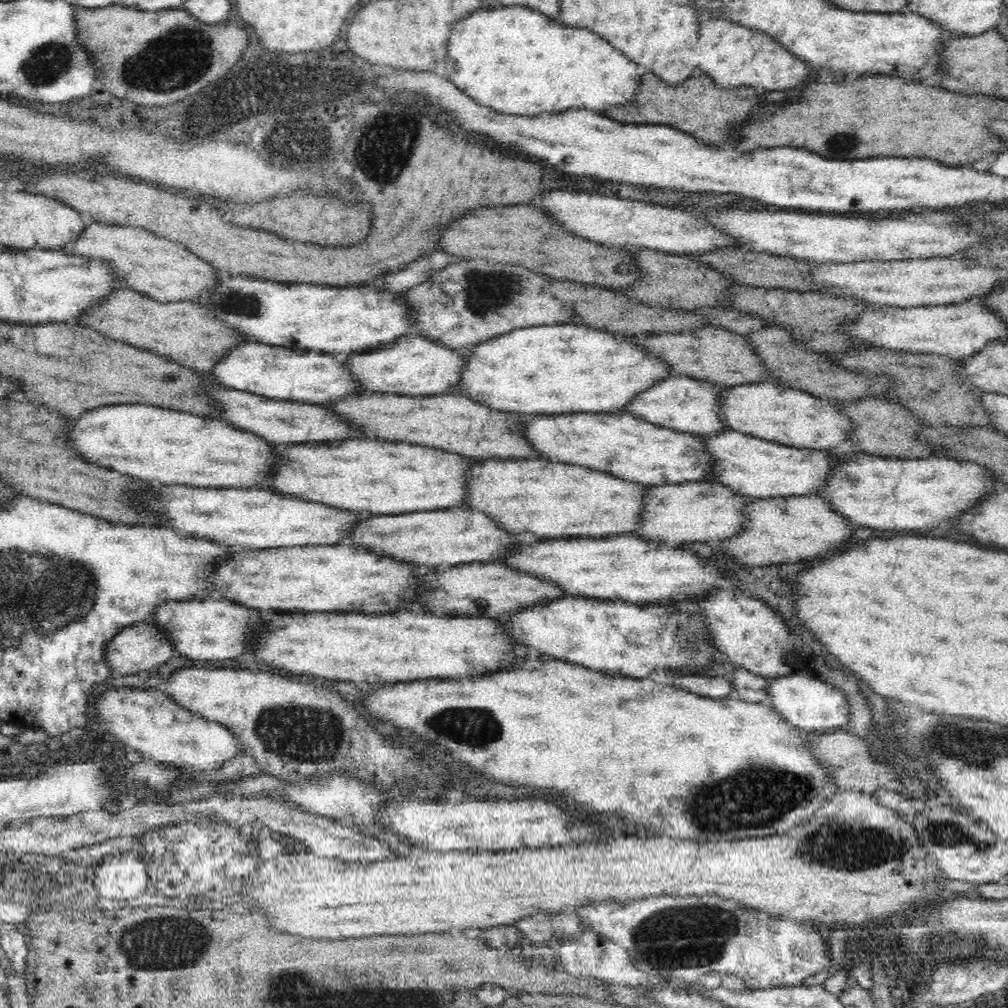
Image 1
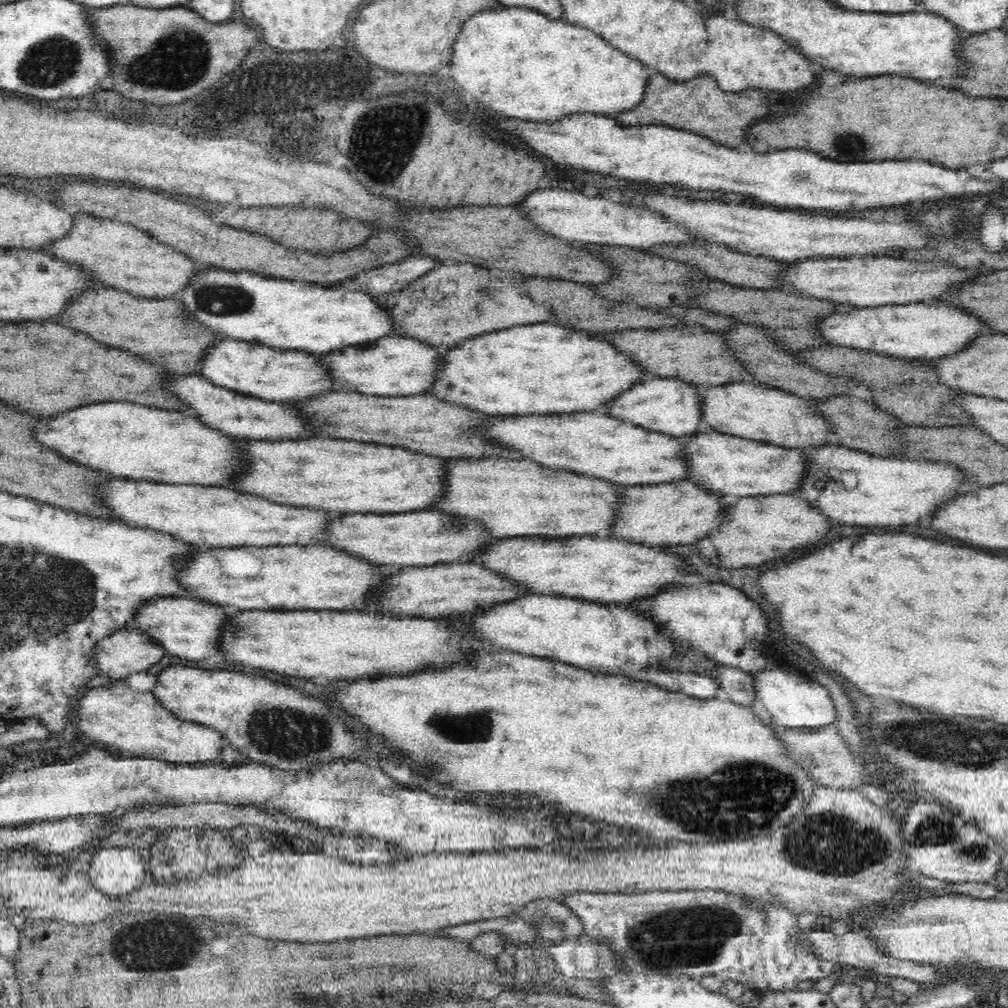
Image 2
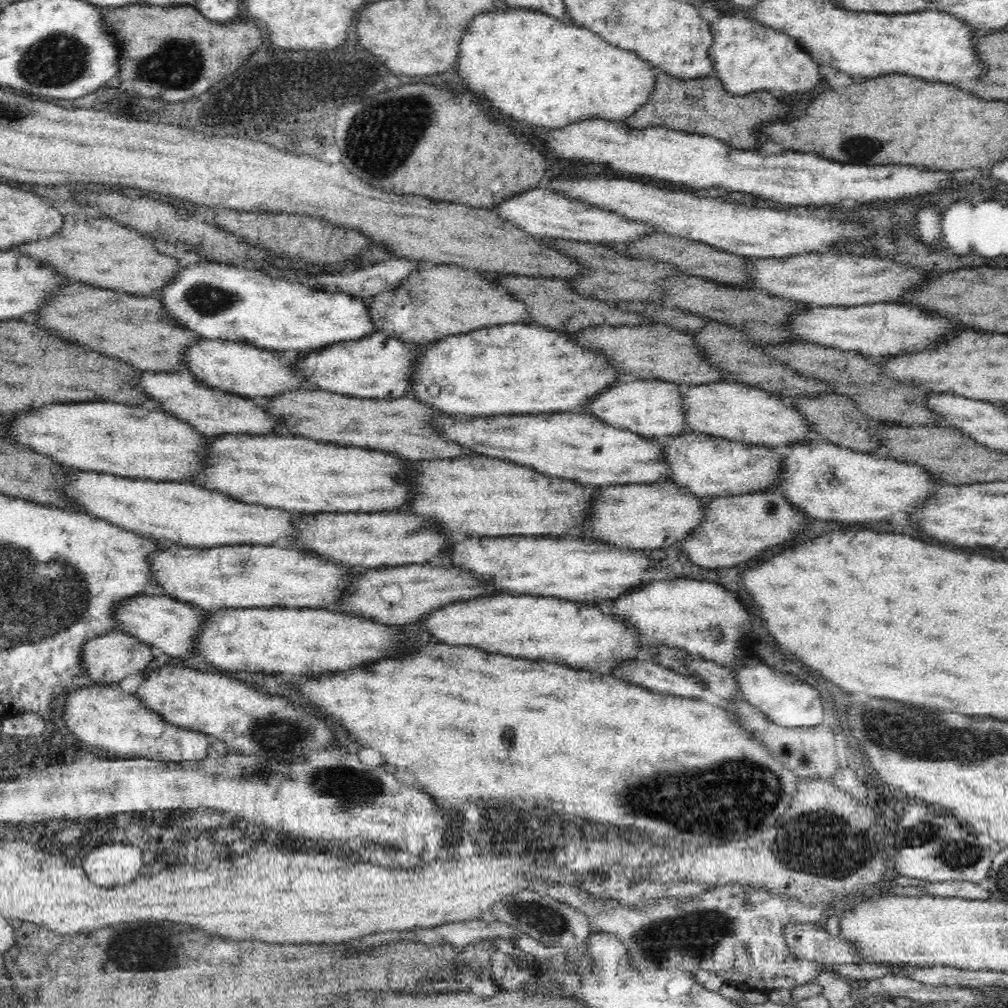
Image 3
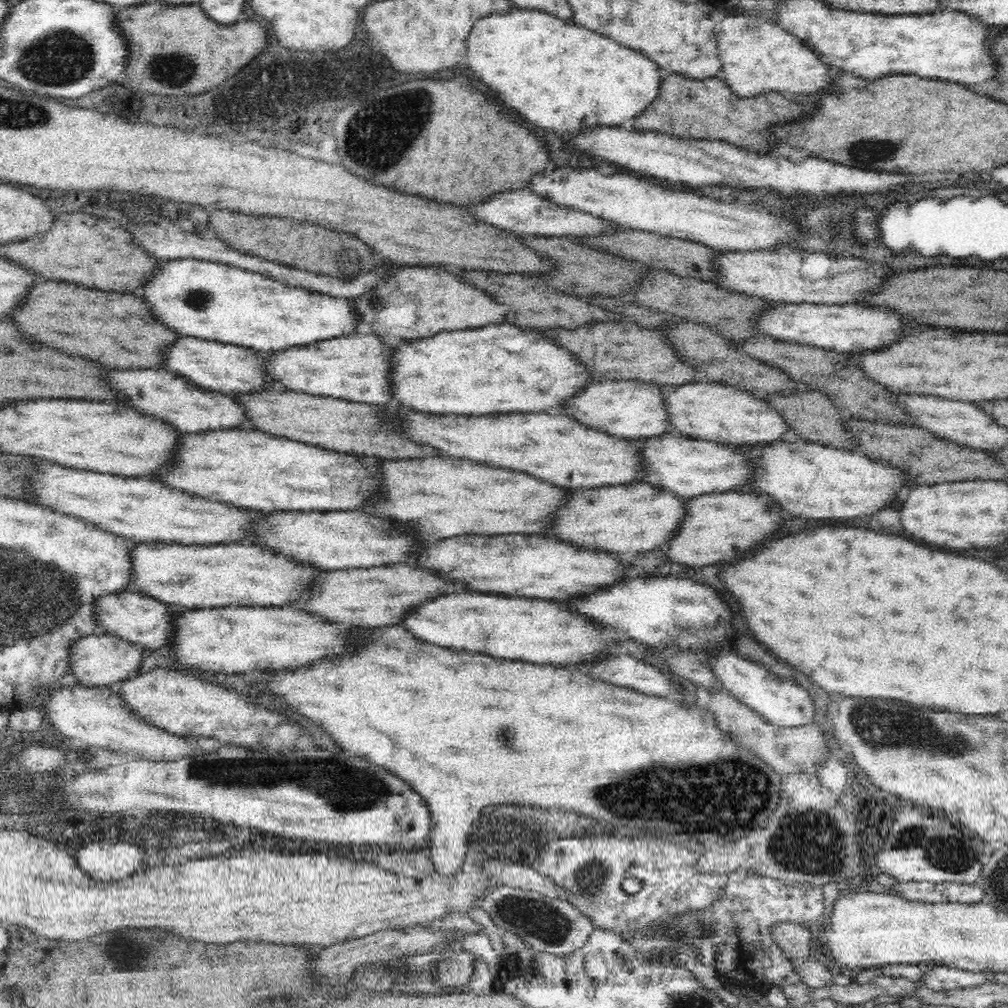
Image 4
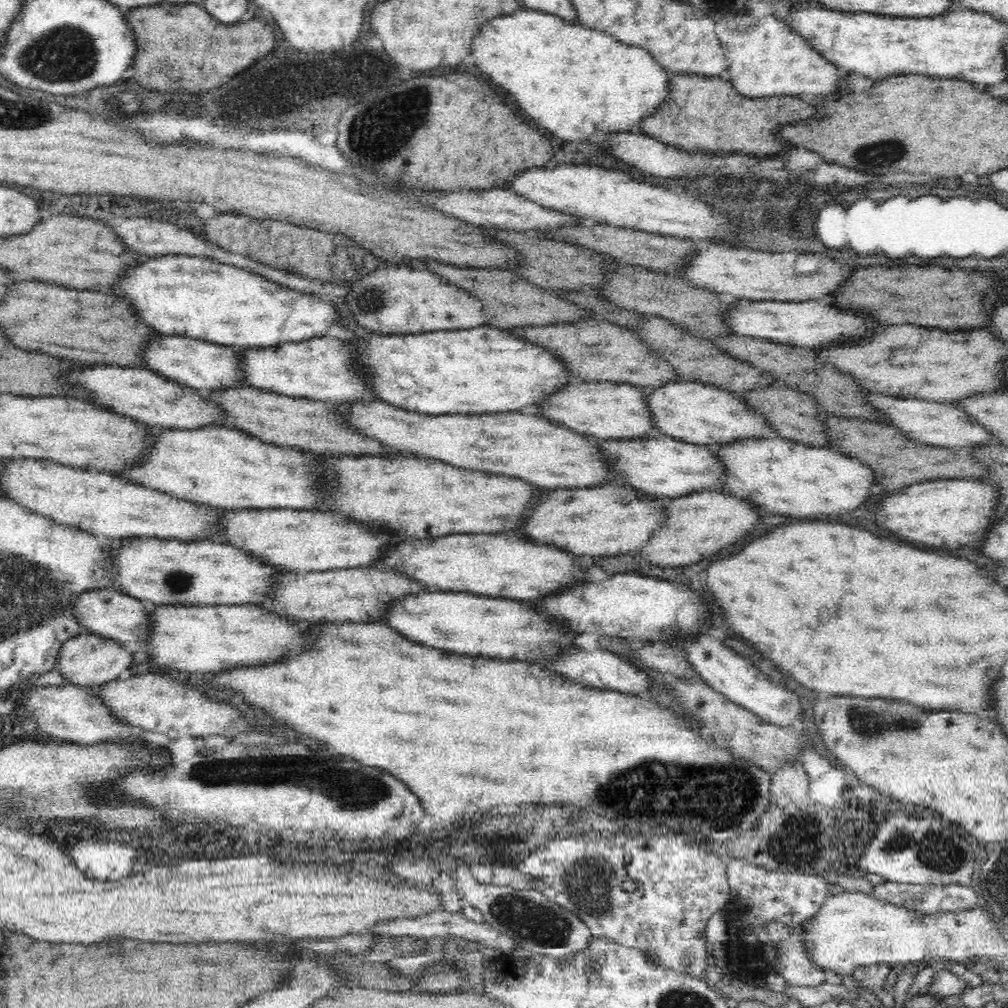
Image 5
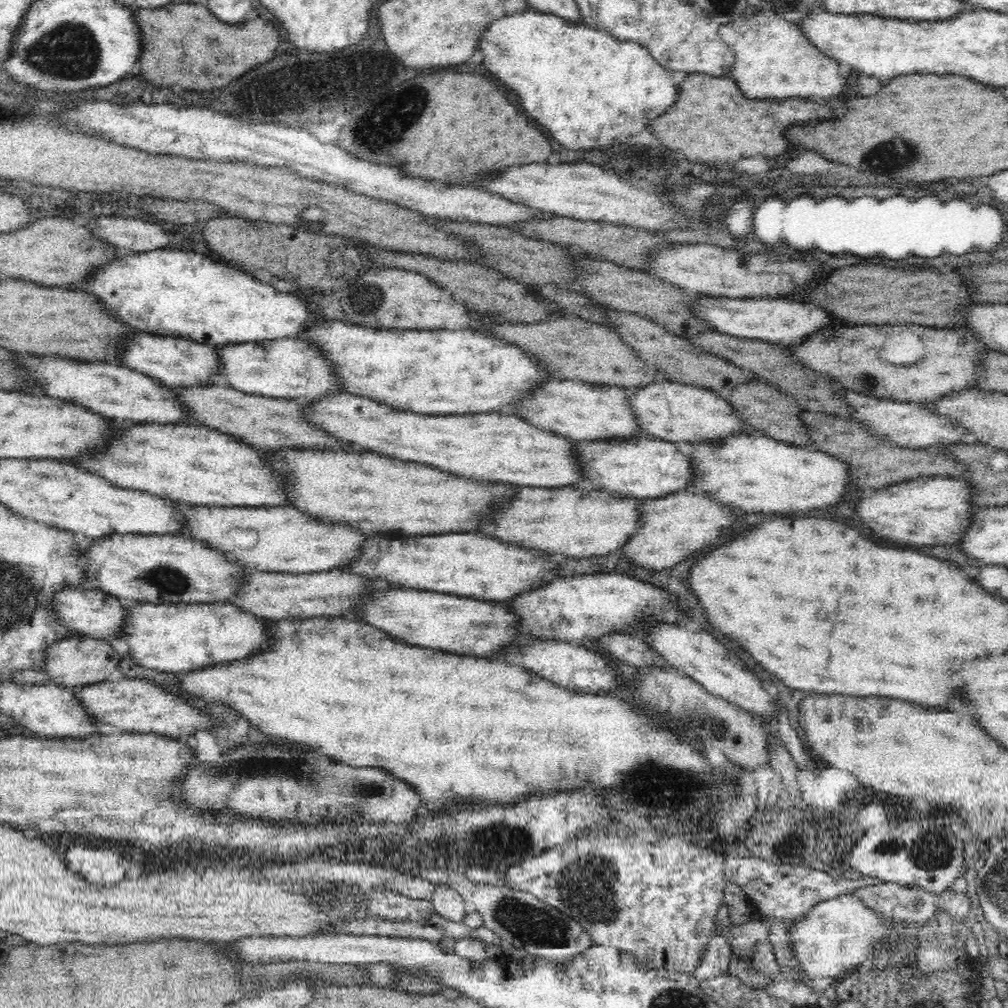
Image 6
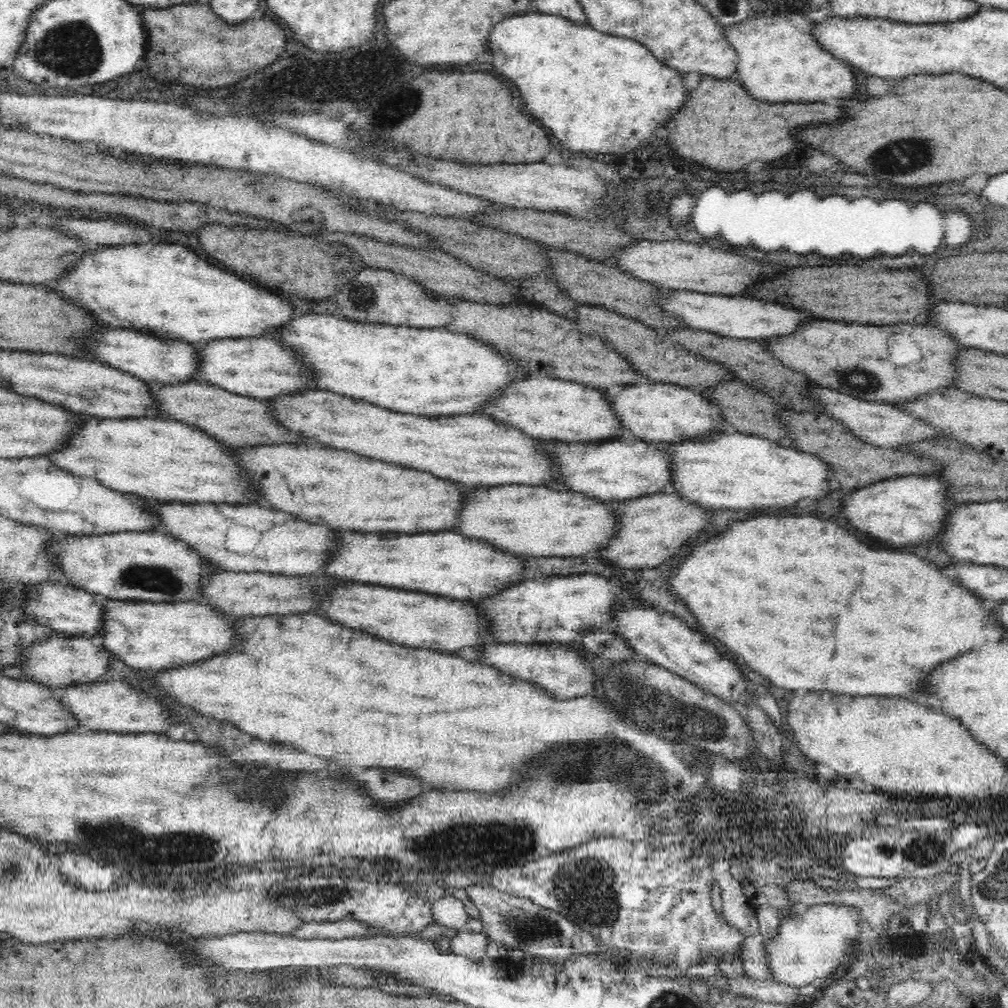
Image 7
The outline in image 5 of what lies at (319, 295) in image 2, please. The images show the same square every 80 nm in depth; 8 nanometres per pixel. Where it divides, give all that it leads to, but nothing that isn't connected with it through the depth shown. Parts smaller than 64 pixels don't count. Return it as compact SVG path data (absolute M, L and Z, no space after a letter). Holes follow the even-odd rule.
M171 255L142 259L136 268L120 276L120 282L111 291L134 300L128 303L136 307L140 319L160 334L190 337L240 349L262 349L312 340L324 336L332 326L342 322L340 310L324 296L298 292L256 273L208 258Z

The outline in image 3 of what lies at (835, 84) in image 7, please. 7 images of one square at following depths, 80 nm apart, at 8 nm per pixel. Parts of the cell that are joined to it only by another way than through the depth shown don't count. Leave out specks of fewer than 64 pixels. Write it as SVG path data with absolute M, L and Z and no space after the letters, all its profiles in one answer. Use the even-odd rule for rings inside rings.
M722 16L710 24L710 34L714 38L708 58L712 60L714 74L722 82L724 90L730 94L746 94L754 90L784 90L784 92L806 92L814 88L820 80L820 70L806 52L794 44L788 36L774 32L772 28L762 28L754 20L736 20Z

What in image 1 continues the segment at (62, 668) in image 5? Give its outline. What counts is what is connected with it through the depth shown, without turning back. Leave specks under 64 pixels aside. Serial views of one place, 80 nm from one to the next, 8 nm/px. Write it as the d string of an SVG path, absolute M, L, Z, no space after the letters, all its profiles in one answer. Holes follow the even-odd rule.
M149 620L147 622L141 621L140 623L134 623L129 627L123 628L108 642L107 646L109 664L114 667L117 675L122 676L134 675L137 672L143 672L145 674L150 668L156 668L156 666L168 662L176 653L177 646L168 639L166 629Z

